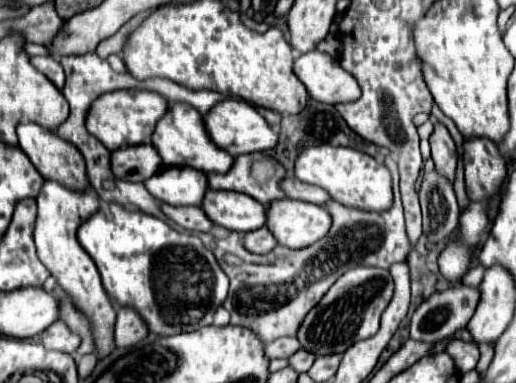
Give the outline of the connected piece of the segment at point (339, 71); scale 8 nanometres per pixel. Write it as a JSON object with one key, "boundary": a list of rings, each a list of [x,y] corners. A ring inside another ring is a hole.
{"boundary":[[[308,51],[298,55],[294,59],[294,73],[310,97],[320,103],[336,105],[358,99],[358,83],[328,53]]]}

